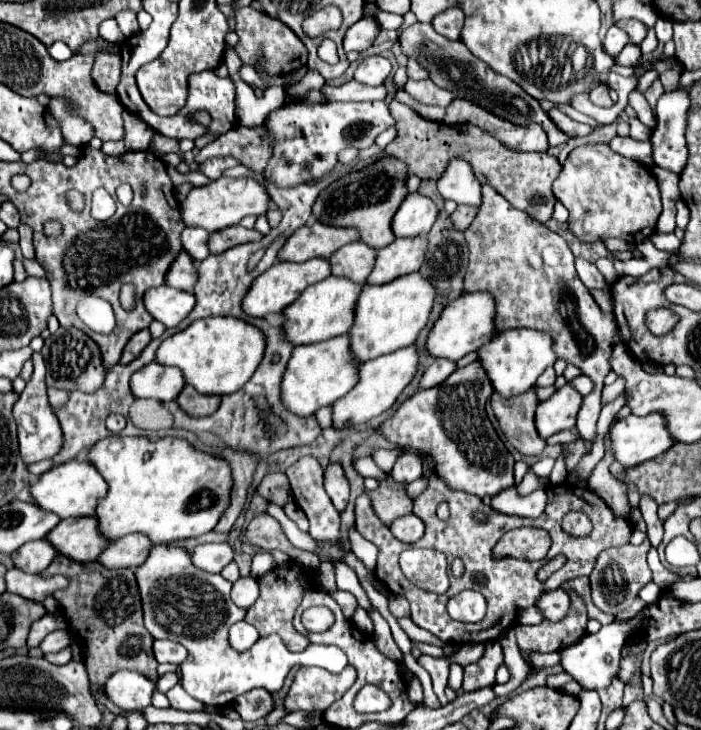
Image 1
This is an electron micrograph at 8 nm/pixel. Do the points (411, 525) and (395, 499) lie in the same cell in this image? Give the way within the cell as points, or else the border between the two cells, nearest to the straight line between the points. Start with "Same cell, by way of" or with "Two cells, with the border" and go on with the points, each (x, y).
Two cells, with the border (389, 527), (397, 518), (412, 513)

